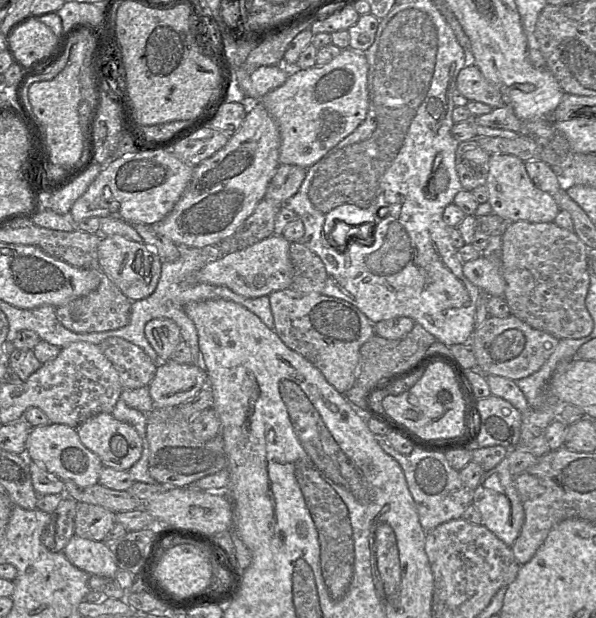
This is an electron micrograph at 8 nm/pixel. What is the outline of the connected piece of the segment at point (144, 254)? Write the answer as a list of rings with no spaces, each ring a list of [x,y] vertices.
[[[121,235],[102,236],[97,249],[98,267],[130,300],[137,301],[151,295],[159,281],[162,260],[144,242],[135,242]]]

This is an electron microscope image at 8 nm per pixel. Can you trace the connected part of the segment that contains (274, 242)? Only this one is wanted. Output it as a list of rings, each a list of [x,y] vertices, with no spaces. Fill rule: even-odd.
[[[271,236],[244,249],[228,253],[208,262],[185,280],[188,285],[205,283],[225,286],[233,292],[249,298],[268,296],[274,291],[291,287],[294,268],[290,258],[291,242],[284,236]]]

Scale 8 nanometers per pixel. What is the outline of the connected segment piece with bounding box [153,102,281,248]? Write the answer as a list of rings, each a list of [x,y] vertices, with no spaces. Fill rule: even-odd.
[[[260,102],[249,105],[241,127],[228,139],[225,146],[193,168],[190,181],[172,211],[153,225],[156,232],[179,247],[197,248],[218,245],[232,236],[264,199],[268,184],[280,164],[280,146],[280,133],[273,118]]]

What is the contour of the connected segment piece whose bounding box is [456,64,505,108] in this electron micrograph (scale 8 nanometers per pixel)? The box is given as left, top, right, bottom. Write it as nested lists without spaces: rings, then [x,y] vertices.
[[[474,64],[461,69],[456,80],[457,91],[469,101],[488,104],[492,108],[505,106],[500,90],[489,82]]]

